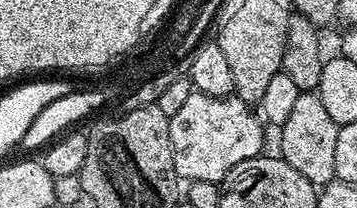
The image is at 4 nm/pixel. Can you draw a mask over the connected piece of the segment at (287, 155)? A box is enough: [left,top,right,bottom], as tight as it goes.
[278,93,340,188]

